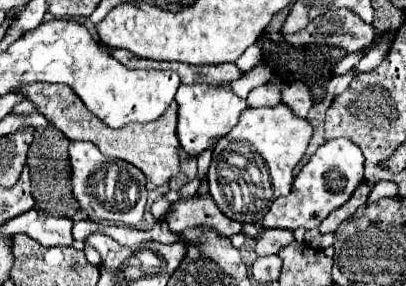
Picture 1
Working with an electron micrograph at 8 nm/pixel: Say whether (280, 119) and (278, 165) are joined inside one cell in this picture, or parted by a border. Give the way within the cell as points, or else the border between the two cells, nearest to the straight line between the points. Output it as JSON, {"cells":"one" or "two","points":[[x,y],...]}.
{"cells":"one","points":[[285,143]]}

